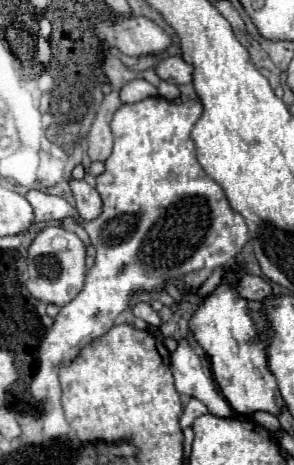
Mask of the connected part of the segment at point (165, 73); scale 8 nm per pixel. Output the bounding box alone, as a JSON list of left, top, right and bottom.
[156,56,194,84]

